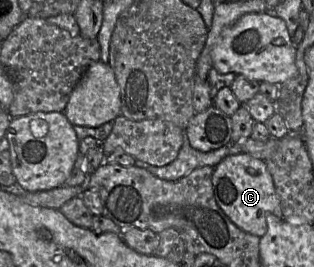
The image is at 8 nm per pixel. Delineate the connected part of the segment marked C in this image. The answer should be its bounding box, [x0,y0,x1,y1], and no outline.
[212,153,283,237]

